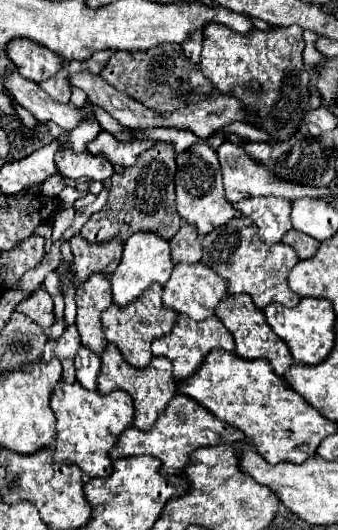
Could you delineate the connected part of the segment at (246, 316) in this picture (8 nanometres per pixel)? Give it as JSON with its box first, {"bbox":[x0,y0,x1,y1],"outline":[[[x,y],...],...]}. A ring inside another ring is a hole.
{"bbox":[215,294,293,376],"outline":[[[239,294],[239,296],[225,296],[219,306],[215,308],[215,314],[219,316],[219,320],[225,324],[225,328],[233,334],[235,338],[235,354],[245,358],[245,360],[257,360],[257,358],[265,358],[271,362],[273,370],[277,376],[283,376],[289,366],[293,364],[293,356],[289,352],[289,348],[285,346],[285,342],[267,326],[265,316],[259,308],[255,308],[251,296],[247,294]]]}

